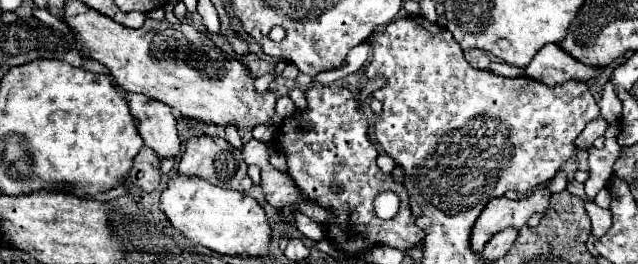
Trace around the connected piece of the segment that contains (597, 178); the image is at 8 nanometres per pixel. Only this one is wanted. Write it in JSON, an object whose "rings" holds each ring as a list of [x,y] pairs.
{"rings":[[[608,126],[608,130],[604,134],[604,147],[602,149],[590,148],[588,150],[590,178],[584,184],[588,200],[594,200],[598,190],[607,186],[607,182],[612,177],[613,164],[622,151],[622,147],[617,142],[618,134],[620,134],[618,126]]]}

